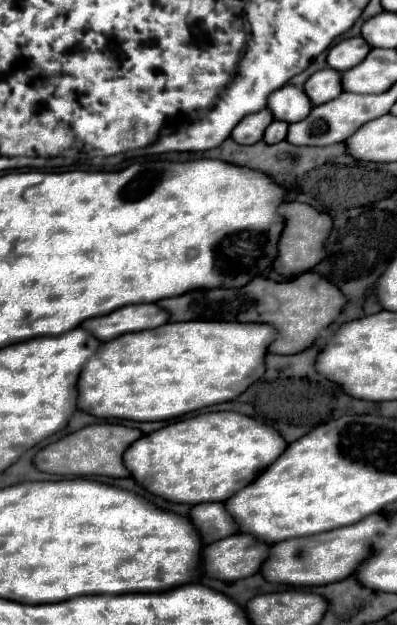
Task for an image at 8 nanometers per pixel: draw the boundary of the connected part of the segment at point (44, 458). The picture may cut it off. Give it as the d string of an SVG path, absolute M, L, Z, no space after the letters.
M92 424L86 426L74 434L68 434L66 438L48 444L42 448L34 464L42 472L60 474L60 476L112 476L112 478L124 478L130 476L130 470L124 466L124 450L136 442L140 436L144 436L136 428L128 428L122 424Z

